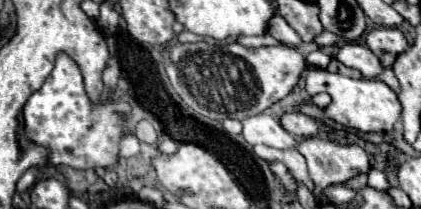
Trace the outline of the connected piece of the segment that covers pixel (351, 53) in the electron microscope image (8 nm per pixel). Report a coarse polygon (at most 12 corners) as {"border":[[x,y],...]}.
{"border":[[344,44],[338,60],[376,80],[386,70],[368,46]]}

